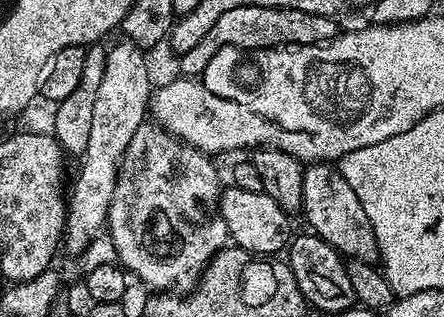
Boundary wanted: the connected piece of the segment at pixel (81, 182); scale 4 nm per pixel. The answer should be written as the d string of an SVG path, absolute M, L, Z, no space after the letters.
M119 40L107 51L105 60L105 76L101 76L101 85L97 91L97 100L93 107L93 121L89 132L89 144L85 144L85 152L81 156L83 162L79 166L79 175L75 178L75 187L70 187L69 203L67 206L67 224L63 231L62 249L68 250L72 256L78 256L93 239L101 234L107 225L109 200L113 198L113 188L119 175L119 162L123 159L125 148L129 140L133 140L133 132L143 125L149 114L149 103L153 87L149 82L148 73L145 72L144 47L130 40Z

